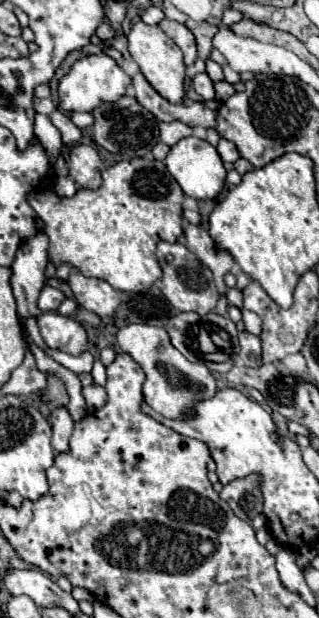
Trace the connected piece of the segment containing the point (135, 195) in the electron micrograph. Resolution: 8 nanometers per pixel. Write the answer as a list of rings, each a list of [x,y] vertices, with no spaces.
[[[128,159],[120,161],[102,171],[102,187],[96,191],[78,189],[74,197],[58,199],[54,193],[30,191],[28,203],[44,221],[44,231],[50,239],[50,261],[54,265],[70,263],[78,267],[86,277],[96,277],[108,281],[114,289],[142,293],[152,287],[154,281],[162,277],[162,265],[156,257],[158,241],[178,241],[184,233],[182,229],[182,201],[184,191],[178,187],[176,179],[168,173],[166,163],[158,159]]]

